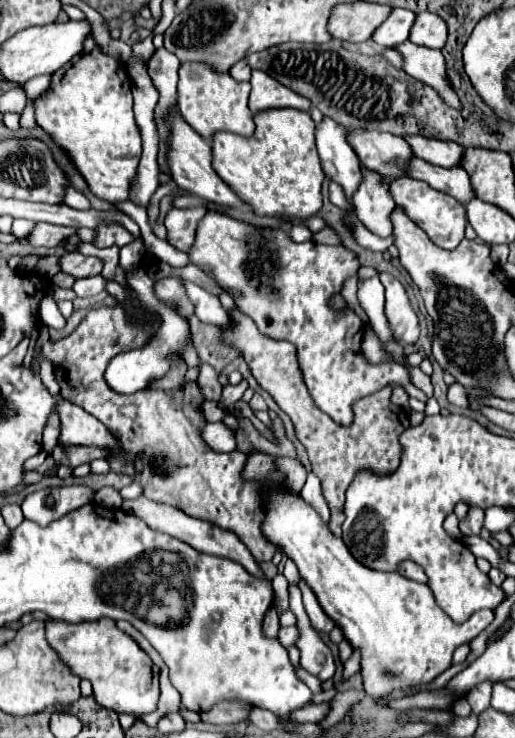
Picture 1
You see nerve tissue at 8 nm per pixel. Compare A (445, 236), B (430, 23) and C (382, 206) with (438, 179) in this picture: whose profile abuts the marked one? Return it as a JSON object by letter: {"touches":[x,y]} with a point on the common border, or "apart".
{"A":{"touches":[436,189]},"B":"apart","C":"apart"}

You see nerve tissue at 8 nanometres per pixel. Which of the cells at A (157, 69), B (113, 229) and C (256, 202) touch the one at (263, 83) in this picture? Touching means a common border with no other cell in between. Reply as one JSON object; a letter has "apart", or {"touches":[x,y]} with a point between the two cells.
{"A":"apart","B":"apart","C":{"touches":[282,107]}}

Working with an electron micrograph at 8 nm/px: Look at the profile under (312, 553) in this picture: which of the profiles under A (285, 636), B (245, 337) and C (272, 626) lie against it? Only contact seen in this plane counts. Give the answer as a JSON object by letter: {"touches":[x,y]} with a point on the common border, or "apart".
{"A":"apart","B":{"touches":[332,533]},"C":"apart"}

